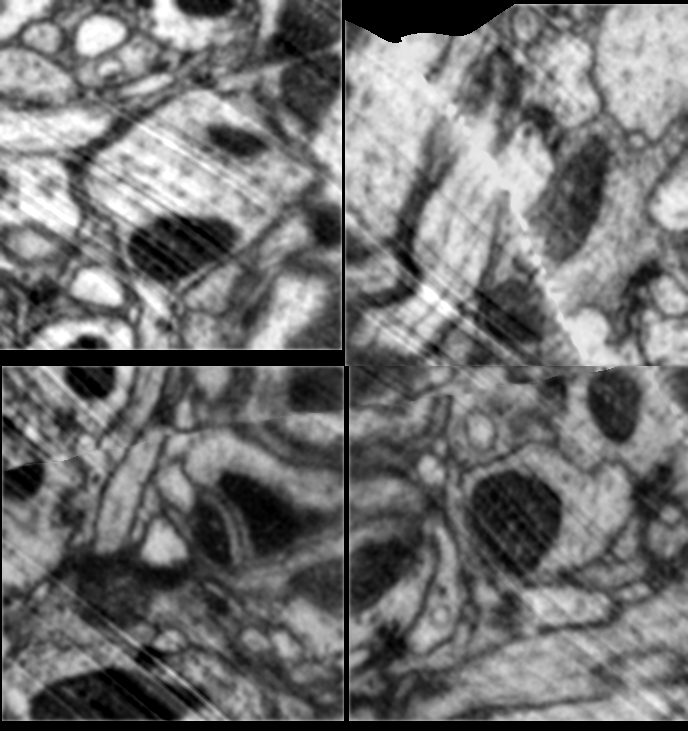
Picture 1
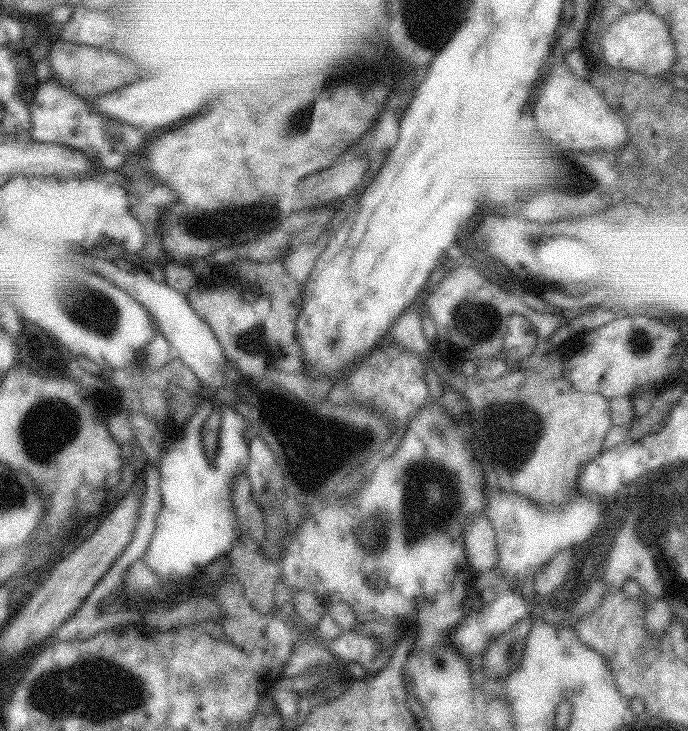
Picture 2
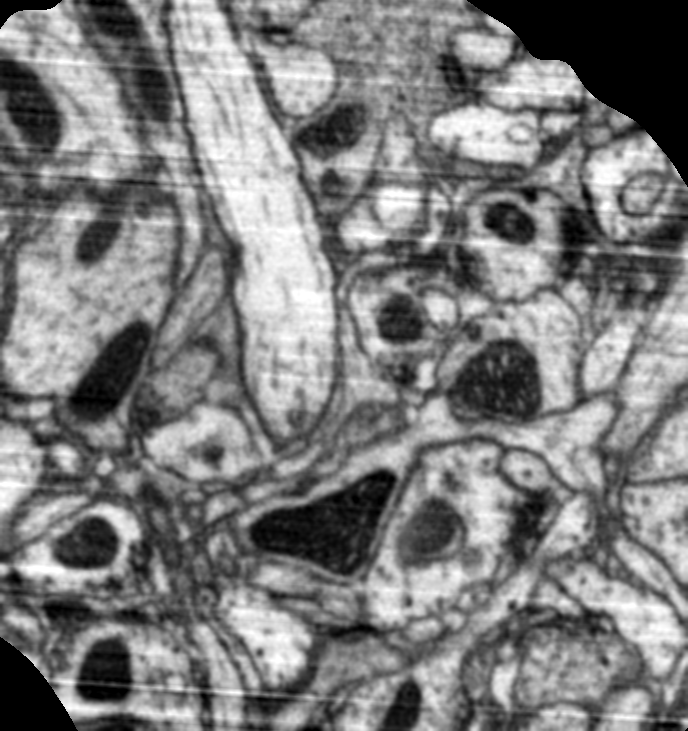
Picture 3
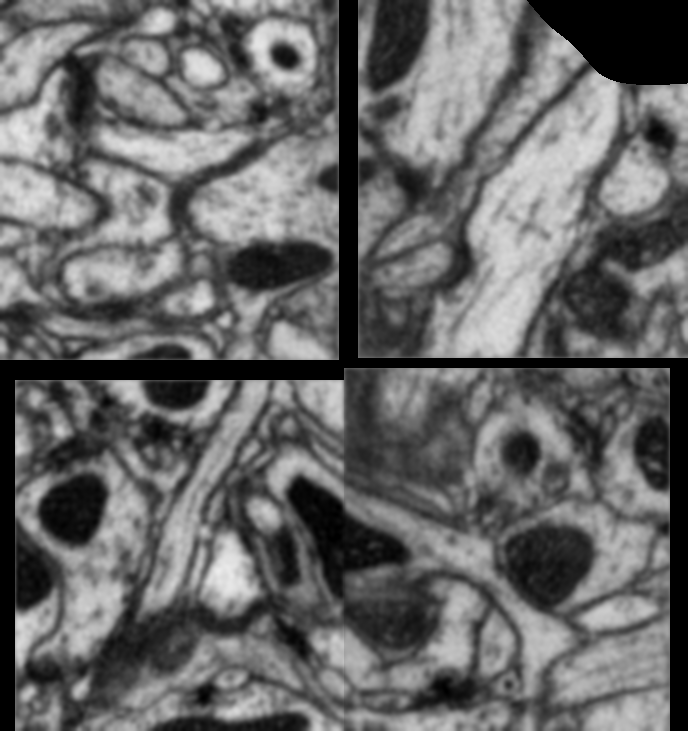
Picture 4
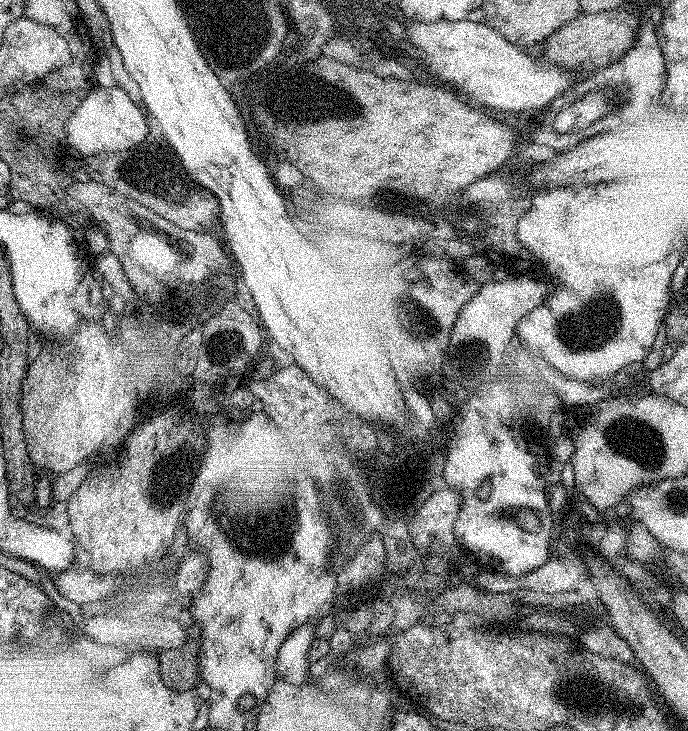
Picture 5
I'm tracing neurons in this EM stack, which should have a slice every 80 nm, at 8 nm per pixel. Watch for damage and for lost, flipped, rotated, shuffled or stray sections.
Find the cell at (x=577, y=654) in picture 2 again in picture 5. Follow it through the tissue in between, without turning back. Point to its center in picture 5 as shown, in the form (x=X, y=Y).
(x=126, y=711)

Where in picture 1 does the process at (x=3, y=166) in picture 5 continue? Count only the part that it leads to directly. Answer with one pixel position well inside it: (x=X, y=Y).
(x=670, y=299)

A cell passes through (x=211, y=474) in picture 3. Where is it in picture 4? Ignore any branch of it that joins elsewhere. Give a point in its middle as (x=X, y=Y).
(x=333, y=397)

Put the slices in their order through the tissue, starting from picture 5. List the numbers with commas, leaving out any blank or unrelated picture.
5, 2, 3, 4, 1

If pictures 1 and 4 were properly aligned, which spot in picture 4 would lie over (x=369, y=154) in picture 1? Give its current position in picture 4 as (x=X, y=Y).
(x=432, y=152)

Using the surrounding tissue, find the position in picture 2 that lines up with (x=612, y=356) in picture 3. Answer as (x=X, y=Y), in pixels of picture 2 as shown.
(x=600, y=475)

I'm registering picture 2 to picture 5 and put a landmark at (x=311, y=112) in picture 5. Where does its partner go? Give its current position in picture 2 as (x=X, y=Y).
(x=357, y=81)

